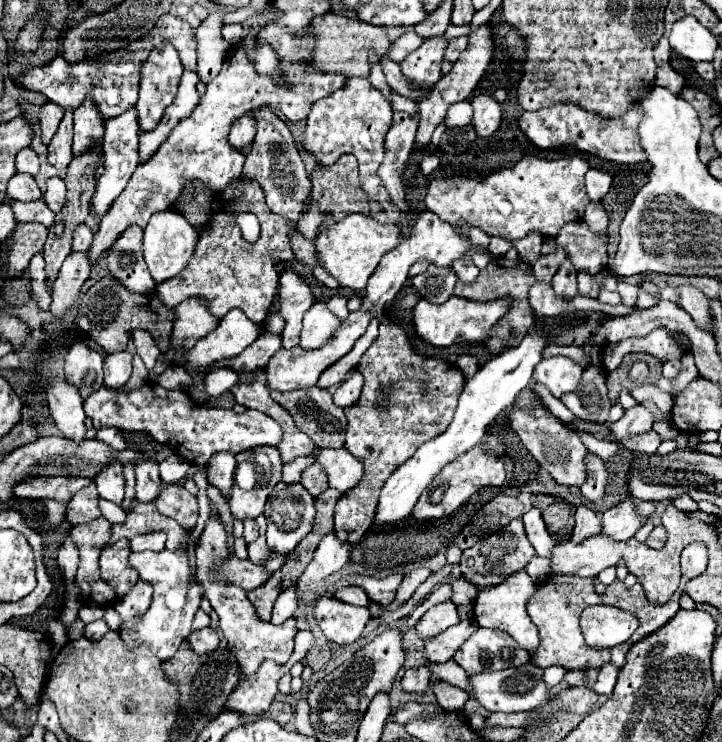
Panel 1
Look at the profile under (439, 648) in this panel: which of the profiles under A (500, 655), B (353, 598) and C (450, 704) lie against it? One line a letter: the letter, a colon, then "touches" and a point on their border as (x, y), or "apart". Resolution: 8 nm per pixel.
A: touches (463, 642)
B: apart
C: apart

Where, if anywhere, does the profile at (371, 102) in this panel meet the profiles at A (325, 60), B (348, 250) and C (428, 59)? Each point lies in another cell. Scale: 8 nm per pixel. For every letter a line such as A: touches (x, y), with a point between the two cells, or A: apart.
A: touches (357, 76)
B: touches (381, 223)
C: apart

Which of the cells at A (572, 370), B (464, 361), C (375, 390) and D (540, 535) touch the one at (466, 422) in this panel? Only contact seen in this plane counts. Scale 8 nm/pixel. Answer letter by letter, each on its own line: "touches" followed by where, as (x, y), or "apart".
A: touches (534, 367)
B: touches (475, 373)
C: touches (417, 449)
D: apart

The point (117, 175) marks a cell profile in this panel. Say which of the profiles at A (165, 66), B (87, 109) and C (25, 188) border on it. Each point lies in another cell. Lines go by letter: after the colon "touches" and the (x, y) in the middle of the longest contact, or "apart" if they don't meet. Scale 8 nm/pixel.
A: touches (137, 119)
B: touches (104, 131)
C: apart

